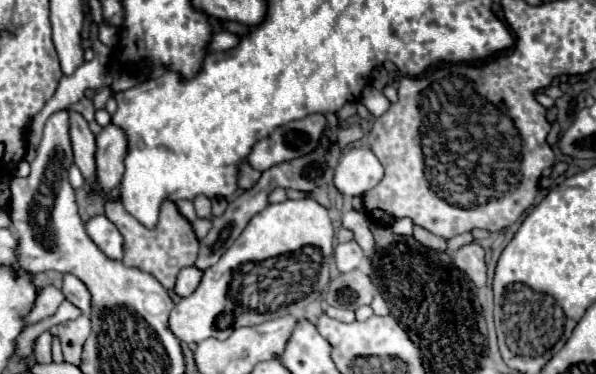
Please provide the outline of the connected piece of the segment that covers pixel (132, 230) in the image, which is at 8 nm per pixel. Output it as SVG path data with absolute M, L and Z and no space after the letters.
M110 200L106 204L106 218L110 222L116 224L116 228L120 230L120 234L124 236L124 264L138 268L146 274L152 274L166 290L174 288L176 276L182 268L192 266L196 256L198 256L198 240L194 236L194 230L190 226L190 222L178 212L178 208L166 200L162 204L160 210L160 220L156 224L156 228L146 228L142 226L138 220L134 220L134 216L130 216L124 208L120 200Z

